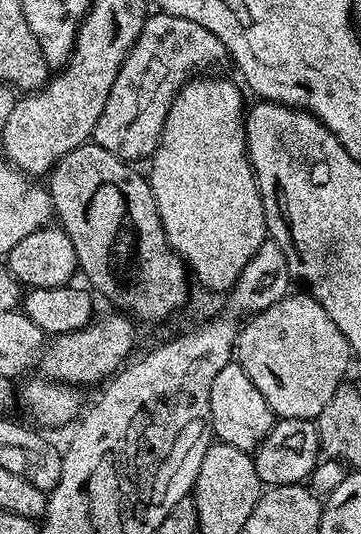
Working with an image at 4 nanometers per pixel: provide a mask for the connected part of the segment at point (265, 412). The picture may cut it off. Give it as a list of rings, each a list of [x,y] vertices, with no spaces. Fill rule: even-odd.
[[[231,361],[216,373],[216,381],[212,381],[210,394],[210,422],[212,431],[221,442],[236,445],[236,449],[253,452],[261,443],[262,438],[270,434],[276,416],[274,410],[264,401],[260,389],[252,385],[248,373],[237,361]]]

